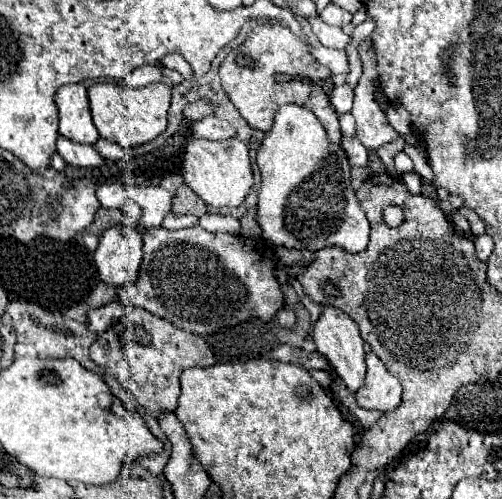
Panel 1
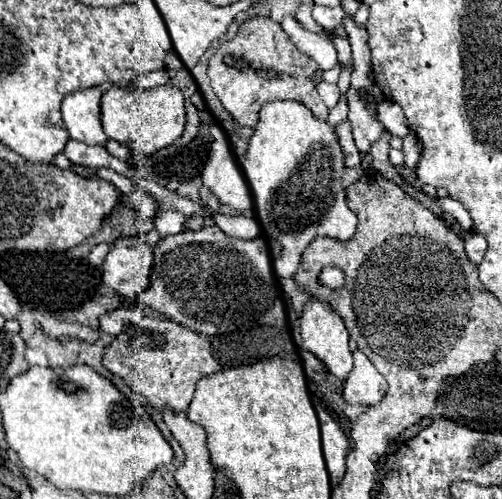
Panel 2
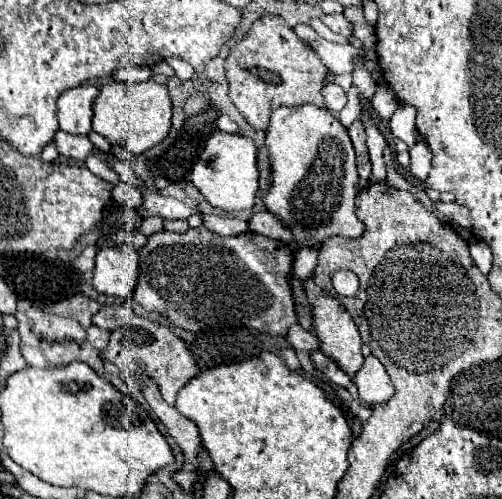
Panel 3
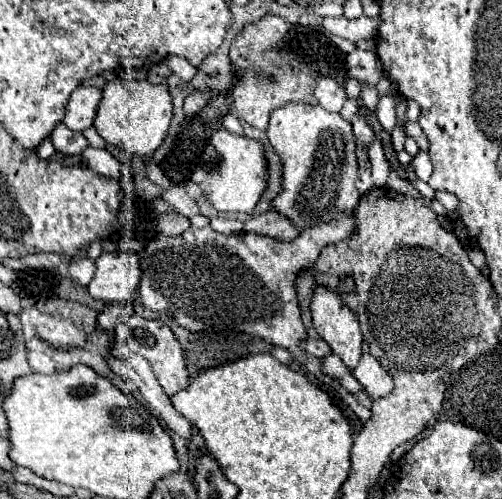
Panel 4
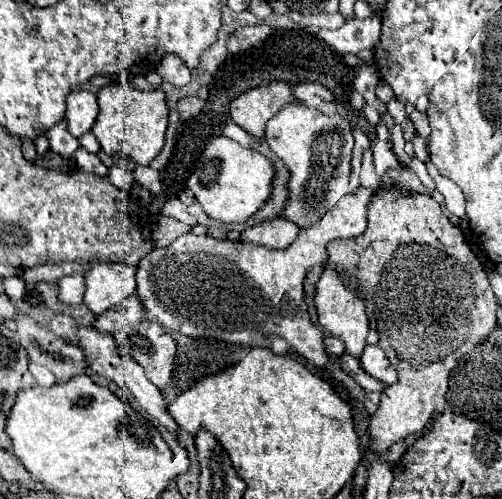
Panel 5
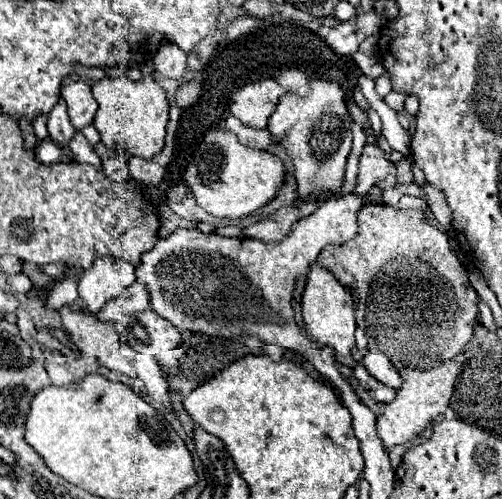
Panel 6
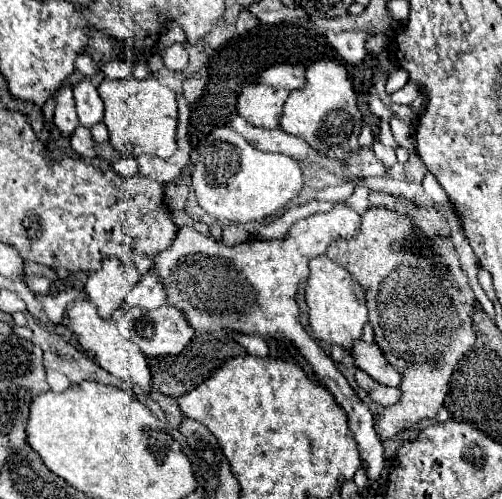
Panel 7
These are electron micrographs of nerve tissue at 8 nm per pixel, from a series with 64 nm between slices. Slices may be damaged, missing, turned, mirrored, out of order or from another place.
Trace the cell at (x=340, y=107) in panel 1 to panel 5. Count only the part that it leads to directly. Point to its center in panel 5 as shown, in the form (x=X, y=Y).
(x=311, y=94)

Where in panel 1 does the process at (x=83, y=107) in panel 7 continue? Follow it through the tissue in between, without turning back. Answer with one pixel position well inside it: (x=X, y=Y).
(x=74, y=120)

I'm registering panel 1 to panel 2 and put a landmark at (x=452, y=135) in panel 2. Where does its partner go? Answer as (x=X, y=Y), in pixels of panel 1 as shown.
(x=459, y=140)

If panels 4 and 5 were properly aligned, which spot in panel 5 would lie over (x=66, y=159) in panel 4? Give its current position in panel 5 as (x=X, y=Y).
(x=61, y=166)

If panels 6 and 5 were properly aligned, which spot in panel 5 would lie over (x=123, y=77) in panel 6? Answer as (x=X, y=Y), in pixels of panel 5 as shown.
(x=125, y=84)

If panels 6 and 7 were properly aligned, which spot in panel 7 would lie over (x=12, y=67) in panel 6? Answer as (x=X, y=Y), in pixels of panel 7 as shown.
(x=19, y=67)

